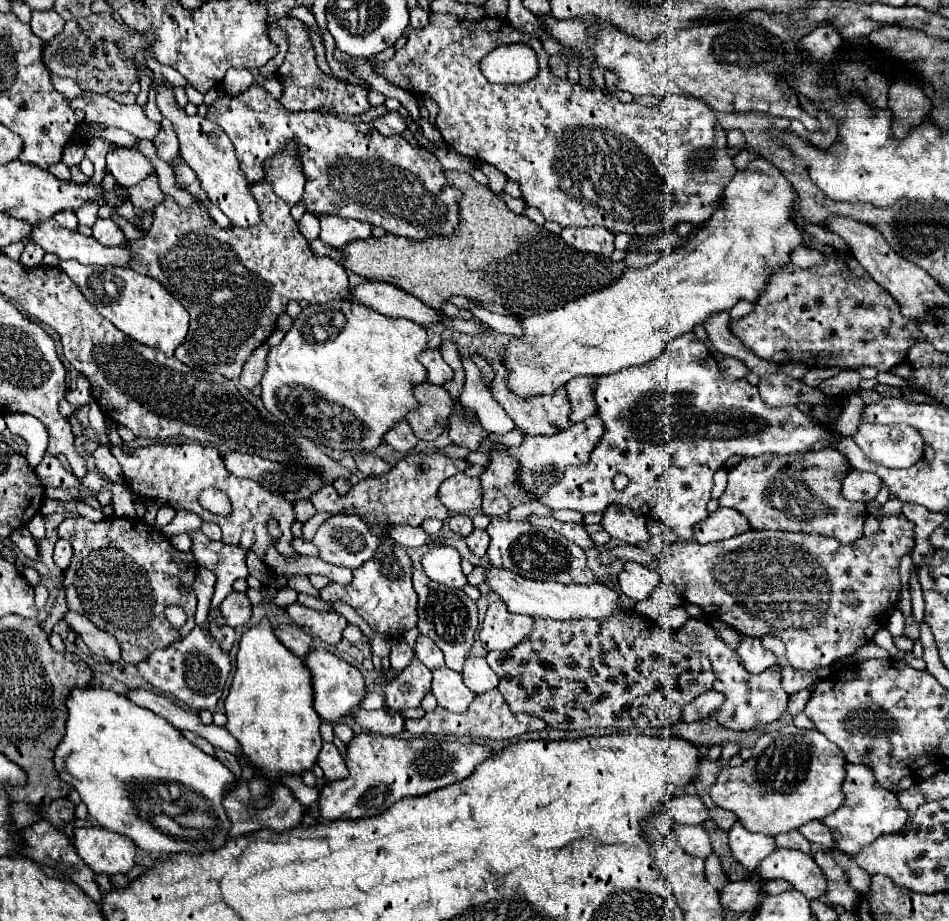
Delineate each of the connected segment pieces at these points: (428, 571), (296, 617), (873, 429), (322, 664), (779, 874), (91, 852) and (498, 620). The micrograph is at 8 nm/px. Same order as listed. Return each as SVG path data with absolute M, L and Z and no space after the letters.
M439 545L431 547L423 559L421 559L423 571L431 581L447 585L447 587L457 587L463 589L467 585L467 577L461 571L461 557L457 549L449 545Z
M293 603L287 607L289 617L295 625L307 627L313 635L317 635L321 641L329 645L337 645L341 641L341 633L347 627L347 619L339 613L323 613L309 607L303 607L301 603Z
M861 419L859 429L853 435L853 441L863 449L863 453L869 459L873 459L885 467L907 469L923 457L923 437L919 435L917 429L913 429L909 425L875 425L875 423L867 423L865 419Z
M315 647L311 649L303 663L307 665L309 673L311 673L311 683L313 683L313 707L317 711L317 715L323 719L323 721L329 721L329 723L337 723L343 715L347 715L349 711L353 711L361 699L365 697L367 693L367 687L365 687L365 677L359 669L355 669L353 665L349 665L347 661L335 657L333 653L329 653L327 649L323 647Z
M775 849L759 863L759 875L767 881L787 881L807 899L823 899L823 893L827 889L827 881L823 881L823 873L819 873L813 857L795 849Z
M103 827L75 829L75 849L95 873L115 875L127 873L133 867L135 843Z
M503 601L489 605L485 621L479 629L479 639L487 651L507 651L515 647L531 631L531 617L509 613Z

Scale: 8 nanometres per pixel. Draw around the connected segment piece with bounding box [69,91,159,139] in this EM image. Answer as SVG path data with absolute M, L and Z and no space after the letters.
M83 91L81 97L69 99L69 105L73 109L81 109L85 113L85 119L91 123L119 127L139 139L151 139L159 131L159 123L153 123L151 119L147 119L145 111L137 103L123 105L109 99L107 95Z

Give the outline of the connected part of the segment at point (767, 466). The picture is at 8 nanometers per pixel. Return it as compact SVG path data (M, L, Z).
M831 447L791 455L745 457L729 469L729 483L719 497L719 507L737 509L753 529L819 533L849 545L863 535L867 511L875 517L881 513L881 505L869 501L865 509L865 503L851 503L841 495L841 479L837 479L837 473L847 469L847 459Z

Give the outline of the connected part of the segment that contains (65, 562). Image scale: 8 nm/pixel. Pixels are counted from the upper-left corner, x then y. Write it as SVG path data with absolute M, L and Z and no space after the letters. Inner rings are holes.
M59 539L59 541L55 543L55 553L53 553L55 565L57 565L59 569L67 569L67 567L69 567L69 561L71 561L71 553L73 553L71 543L65 541L65 539Z

